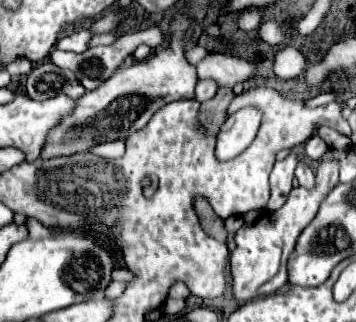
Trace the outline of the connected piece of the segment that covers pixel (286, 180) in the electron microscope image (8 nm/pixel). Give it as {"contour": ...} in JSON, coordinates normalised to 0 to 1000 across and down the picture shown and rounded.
{"contour":[[[815,475],[809,494],[775,500],[770,525],[758,537],[758,624],[753,624],[753,655],[775,655],[792,643],[792,630],[809,618],[809,599],[820,587],[826,562],[826,525],[831,525],[831,481]]]}

